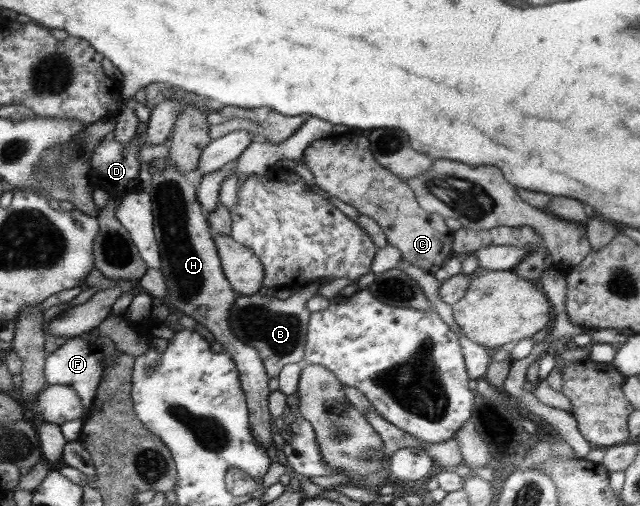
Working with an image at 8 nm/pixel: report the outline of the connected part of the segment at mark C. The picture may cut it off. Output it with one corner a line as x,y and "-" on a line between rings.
367,137
322,138
311,143
303,154
304,164
313,173
316,185
352,205
360,214
375,219
388,243
399,249
404,261
433,272
453,256
453,232
447,227
445,218
425,211
406,180
377,163

